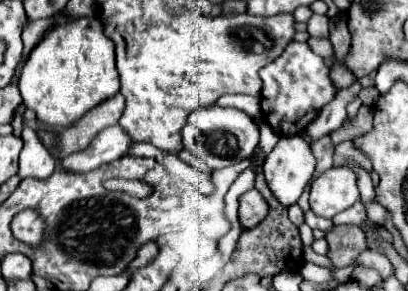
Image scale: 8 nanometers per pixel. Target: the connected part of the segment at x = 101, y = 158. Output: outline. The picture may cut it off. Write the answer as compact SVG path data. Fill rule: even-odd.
M111 125L101 129L93 137L89 147L65 157L61 161L61 167L67 171L93 171L125 155L131 145L133 139L129 139L129 133L125 133L125 129L121 129L119 125Z

